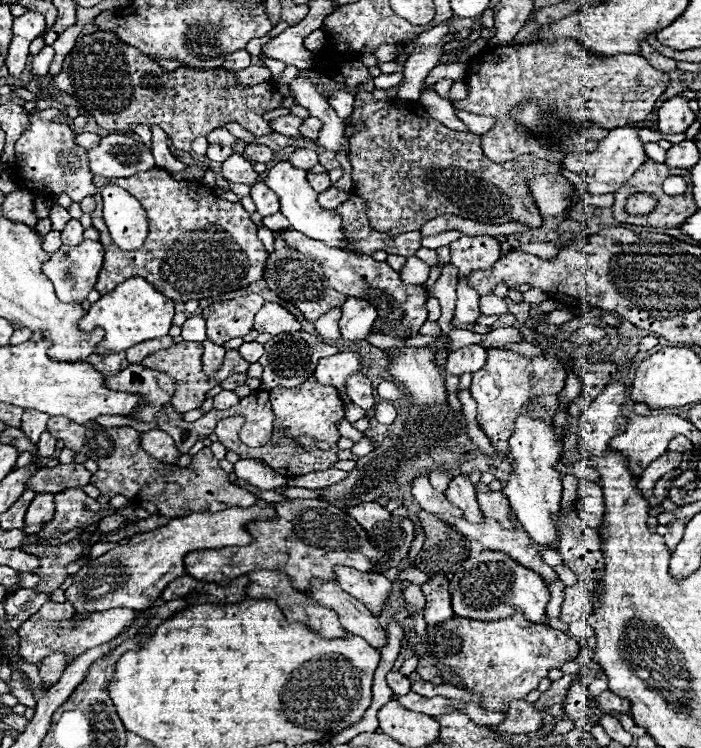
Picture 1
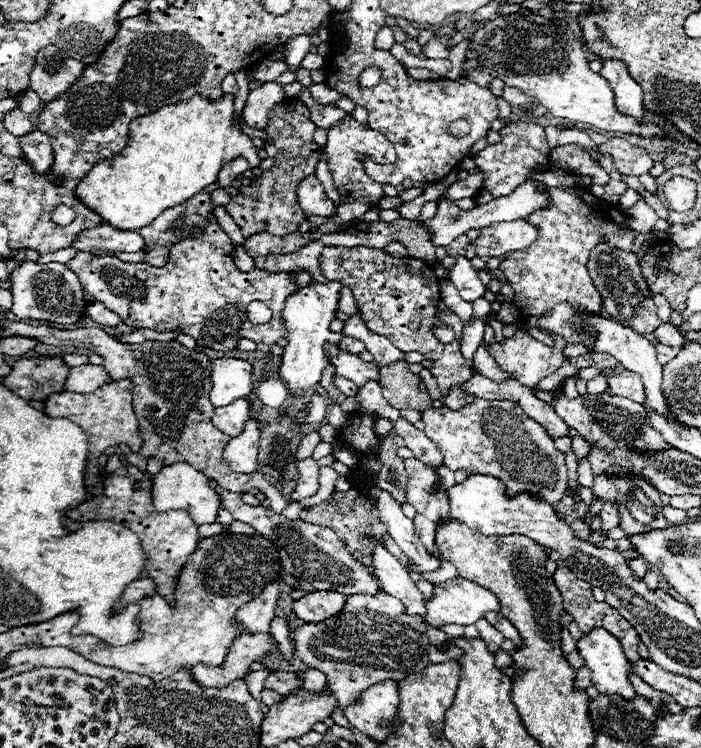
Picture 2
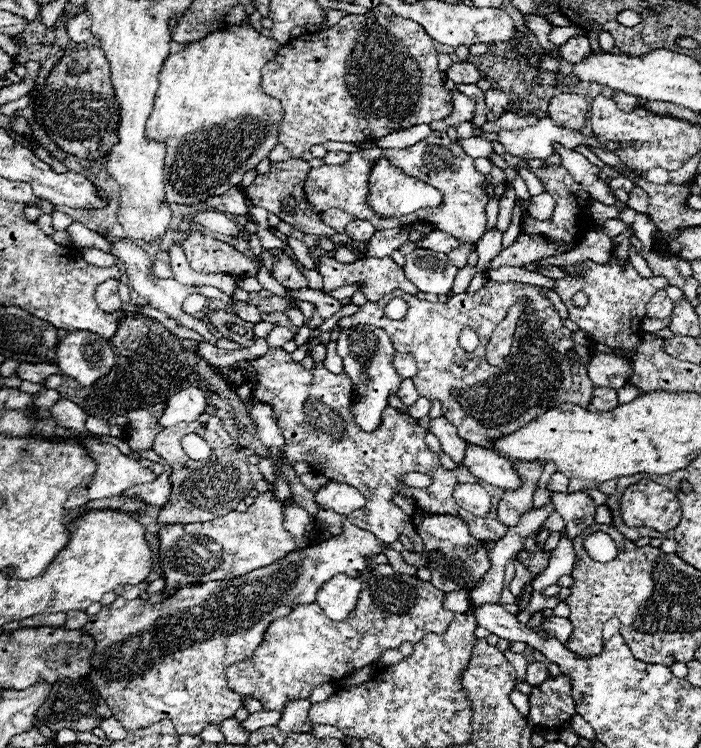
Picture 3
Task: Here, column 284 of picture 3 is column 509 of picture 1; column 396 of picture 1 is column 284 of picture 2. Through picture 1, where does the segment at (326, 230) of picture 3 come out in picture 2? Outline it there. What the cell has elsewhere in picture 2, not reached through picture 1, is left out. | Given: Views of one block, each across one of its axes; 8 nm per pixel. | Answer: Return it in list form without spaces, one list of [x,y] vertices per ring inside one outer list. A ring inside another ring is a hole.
[[[286,98],[268,112],[268,126],[264,132],[278,148],[274,166],[262,176],[252,178],[248,186],[240,186],[238,194],[232,196],[232,200],[224,206],[234,222],[240,226],[244,236],[252,236],[258,232],[284,236],[298,230],[298,226],[308,218],[298,206],[298,182],[316,172],[320,146],[312,138],[314,130],[316,124],[310,120],[308,108],[298,98]]]

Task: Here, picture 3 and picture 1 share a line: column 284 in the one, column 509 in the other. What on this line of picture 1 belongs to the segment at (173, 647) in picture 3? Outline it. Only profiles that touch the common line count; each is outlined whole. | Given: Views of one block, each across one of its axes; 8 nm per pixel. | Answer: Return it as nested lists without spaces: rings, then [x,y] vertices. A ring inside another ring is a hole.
[[[484,550],[478,558],[468,558],[454,572],[450,594],[454,614],[472,620],[500,620],[512,616],[514,612],[524,612],[530,622],[542,622],[550,598],[550,590],[540,574],[496,550]]]

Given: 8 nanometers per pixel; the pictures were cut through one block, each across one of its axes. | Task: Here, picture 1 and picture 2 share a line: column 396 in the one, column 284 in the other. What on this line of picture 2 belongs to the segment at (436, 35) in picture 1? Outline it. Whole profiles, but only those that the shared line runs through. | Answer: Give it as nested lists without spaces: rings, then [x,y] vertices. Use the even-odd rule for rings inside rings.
[[[266,82],[260,88],[252,90],[248,94],[248,100],[242,112],[246,124],[256,130],[262,130],[268,124],[268,110],[278,102],[282,102],[284,98],[286,98],[284,88],[278,82]]]

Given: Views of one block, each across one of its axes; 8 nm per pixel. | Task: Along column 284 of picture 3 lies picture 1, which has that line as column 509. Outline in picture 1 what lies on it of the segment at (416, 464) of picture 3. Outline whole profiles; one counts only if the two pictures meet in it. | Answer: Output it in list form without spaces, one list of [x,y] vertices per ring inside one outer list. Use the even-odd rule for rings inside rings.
[[[488,348],[486,366],[472,374],[470,394],[478,404],[478,416],[476,416],[478,426],[490,438],[492,446],[498,452],[510,456],[508,440],[514,432],[516,418],[522,412],[526,412],[526,416],[530,416],[530,418],[538,418],[538,420],[552,424],[552,420],[560,408],[558,394],[564,388],[564,380],[566,380],[564,368],[560,366],[558,358],[547,351],[544,351],[542,356],[530,359],[520,356],[520,354],[514,354],[514,352],[508,352],[508,350]]]

